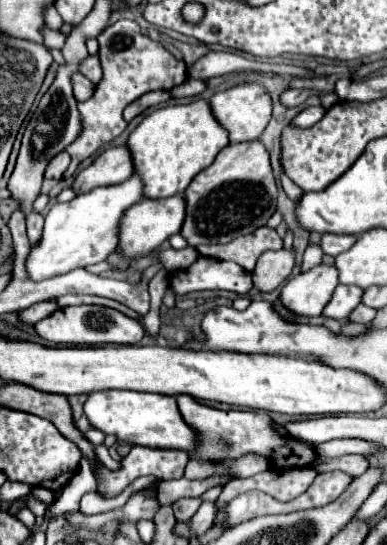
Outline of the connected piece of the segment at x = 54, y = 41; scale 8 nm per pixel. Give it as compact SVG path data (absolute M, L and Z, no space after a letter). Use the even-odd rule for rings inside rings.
M43 27L41 33L43 33L43 43L45 43L49 49L61 49L61 47L65 45L65 39L67 39L65 33L53 31L53 29L49 29L49 27Z

